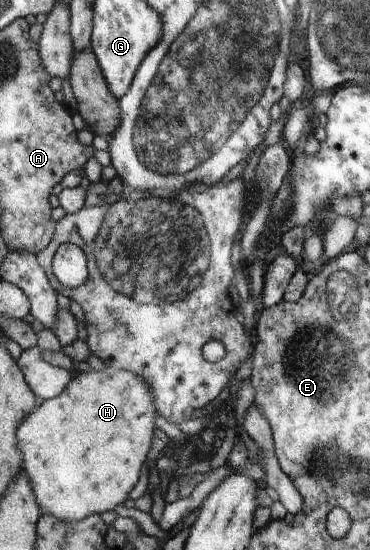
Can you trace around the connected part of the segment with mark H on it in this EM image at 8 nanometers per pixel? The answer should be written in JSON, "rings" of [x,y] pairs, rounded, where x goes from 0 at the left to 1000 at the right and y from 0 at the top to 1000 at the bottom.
{"rings":[[[286,665],[273,673],[246,671],[241,675],[200,675],[197,689],[173,707],[141,725],[119,727],[108,740],[76,753],[65,760],[62,771],[51,775],[51,785],[43,789],[46,804],[62,825],[62,858],[76,865],[86,878],[86,889],[95,893],[97,909],[108,915],[111,925],[135,936],[151,938],[168,947],[219,947],[230,940],[273,931],[300,929],[311,920],[322,920],[343,898],[359,891],[359,884],[370,880],[376,858],[386,851],[386,840],[403,825],[403,811],[414,800],[414,782],[419,782],[419,742],[414,742],[414,722],[408,704],[376,682],[351,678],[346,673],[319,671]]]}

